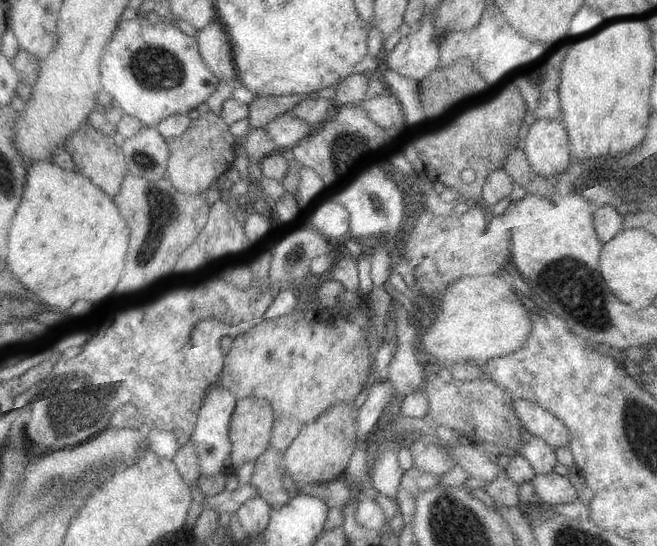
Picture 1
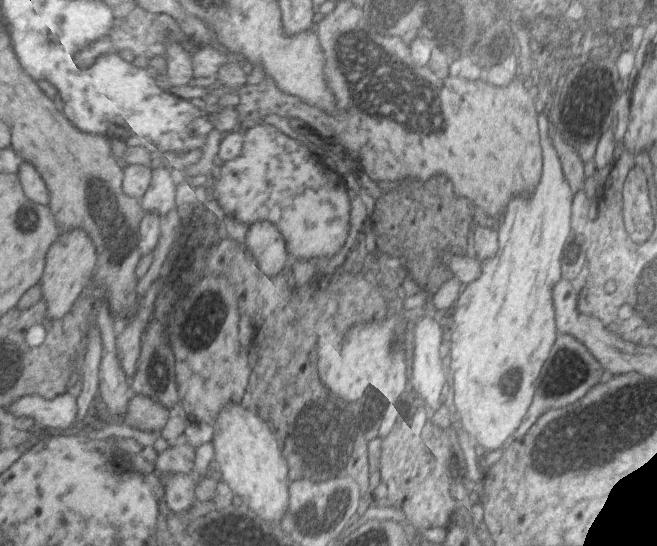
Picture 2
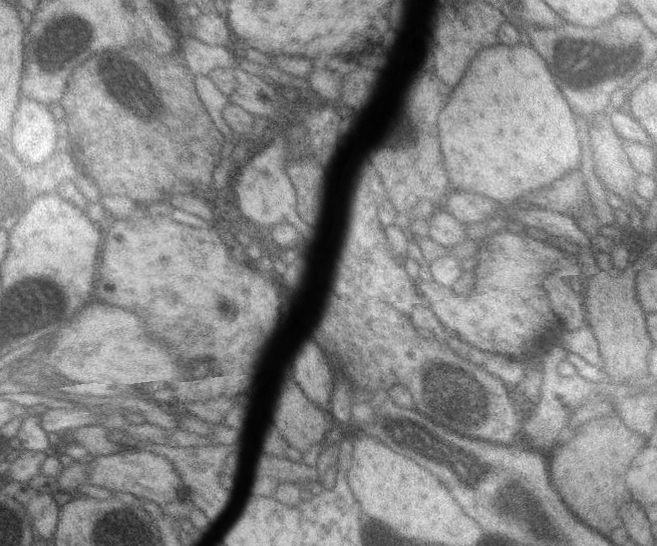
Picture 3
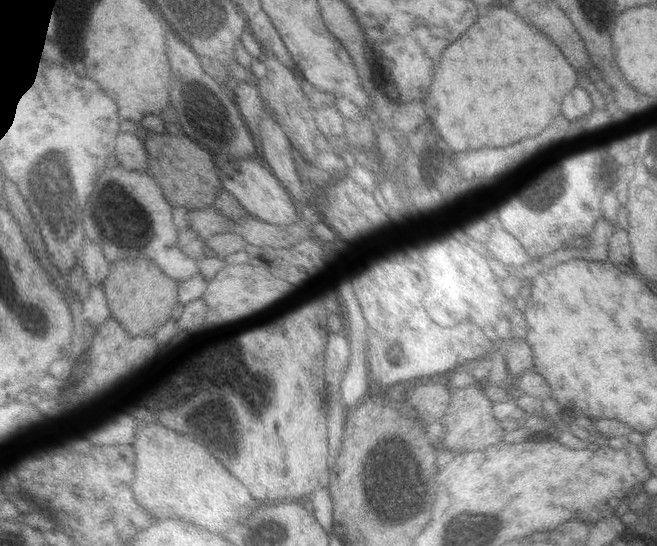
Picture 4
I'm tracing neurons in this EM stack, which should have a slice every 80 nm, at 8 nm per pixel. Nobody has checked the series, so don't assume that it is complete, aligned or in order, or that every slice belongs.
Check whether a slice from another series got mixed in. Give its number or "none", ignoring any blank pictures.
2

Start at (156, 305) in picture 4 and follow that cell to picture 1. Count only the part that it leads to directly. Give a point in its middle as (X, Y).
(322, 450)

